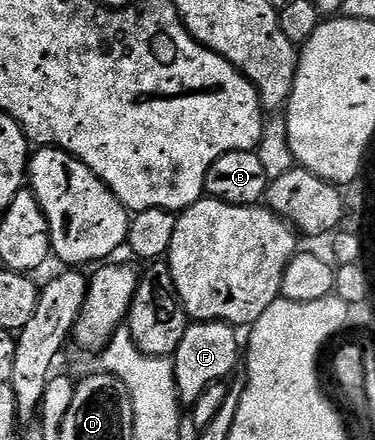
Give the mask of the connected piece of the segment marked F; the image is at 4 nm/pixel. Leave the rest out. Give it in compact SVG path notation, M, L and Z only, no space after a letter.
M196 322L187 327L177 352L173 355L173 372L179 393L179 401L184 407L194 406L205 393L205 388L230 379L235 369L241 366L241 338L238 338L236 327L227 322Z

